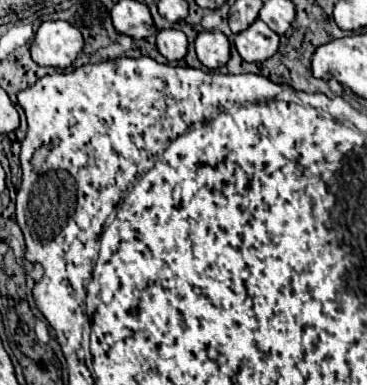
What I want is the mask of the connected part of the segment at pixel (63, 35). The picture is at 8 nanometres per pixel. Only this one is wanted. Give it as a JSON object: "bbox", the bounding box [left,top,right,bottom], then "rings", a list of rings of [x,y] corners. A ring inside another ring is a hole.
{"bbox":[31,21,83,67],"rings":[[[47,21],[35,33],[31,43],[31,57],[37,65],[71,67],[83,49],[83,35],[67,21]]]}

